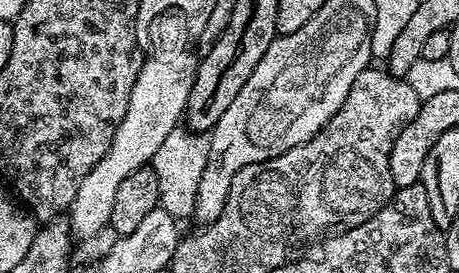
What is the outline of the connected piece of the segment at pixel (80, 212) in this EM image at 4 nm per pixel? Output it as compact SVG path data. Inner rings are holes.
M170 17L158 19L151 30L147 55L138 70L136 85L132 85L128 109L112 137L112 145L108 153L100 157L92 173L80 181L76 197L70 202L68 219L77 238L79 235L82 239L90 239L107 230L120 181L124 181L128 173L136 173L136 169L147 166L164 139L183 122L195 70L196 55L194 59L193 53L186 48L185 33L176 31Z

